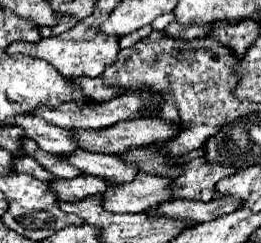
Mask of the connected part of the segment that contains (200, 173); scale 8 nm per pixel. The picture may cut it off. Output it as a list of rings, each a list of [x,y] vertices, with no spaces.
[[[193,159],[183,163],[181,175],[171,179],[171,195],[175,199],[193,199],[193,201],[211,201],[217,199],[213,195],[213,187],[219,179],[233,175],[233,167],[217,167],[205,163],[205,159]]]

